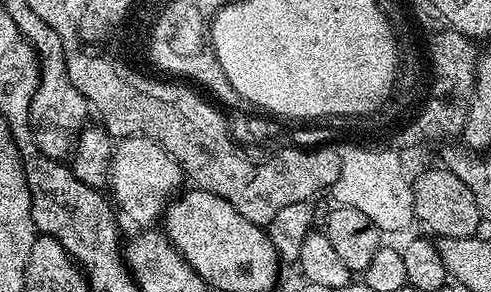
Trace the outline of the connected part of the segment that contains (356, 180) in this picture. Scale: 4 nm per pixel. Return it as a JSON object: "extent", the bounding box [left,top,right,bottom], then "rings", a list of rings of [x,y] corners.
{"extent":[331,144,414,234],"rings":[[[337,144],[334,149],[341,162],[341,172],[337,182],[331,187],[331,195],[333,194],[340,207],[359,210],[385,234],[399,232],[411,224],[414,225],[412,183],[410,177],[407,178],[405,174],[398,151],[353,144]]]}

